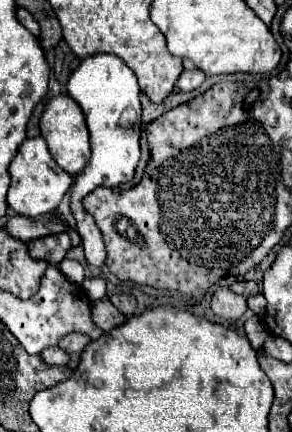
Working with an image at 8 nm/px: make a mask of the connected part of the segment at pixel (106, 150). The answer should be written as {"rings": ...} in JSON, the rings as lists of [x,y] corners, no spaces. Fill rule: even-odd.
{"rings":[[[99,53],[81,61],[77,71],[67,81],[67,93],[81,105],[91,135],[91,159],[81,173],[75,175],[71,191],[71,213],[75,217],[75,229],[79,231],[89,265],[101,267],[105,263],[105,245],[95,219],[83,209],[81,199],[95,187],[117,187],[133,179],[139,163],[139,137],[141,137],[141,103],[139,85],[135,73],[115,55]]]}

